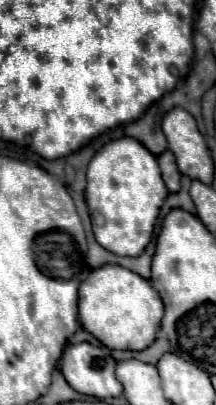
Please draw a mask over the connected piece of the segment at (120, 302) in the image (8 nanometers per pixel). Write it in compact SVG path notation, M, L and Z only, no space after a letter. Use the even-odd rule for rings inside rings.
M100 266L88 274L88 280L80 284L80 322L94 338L98 338L110 350L144 350L148 348L160 326L164 304L158 292L152 290L146 278L122 266Z

